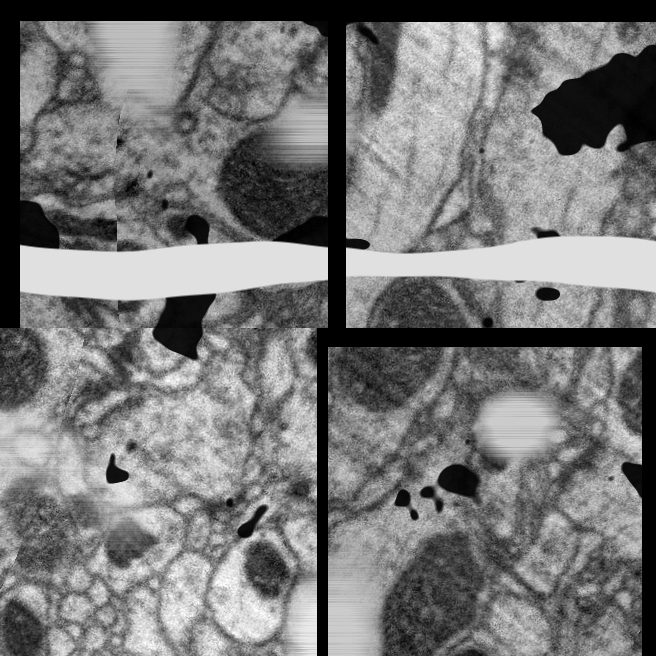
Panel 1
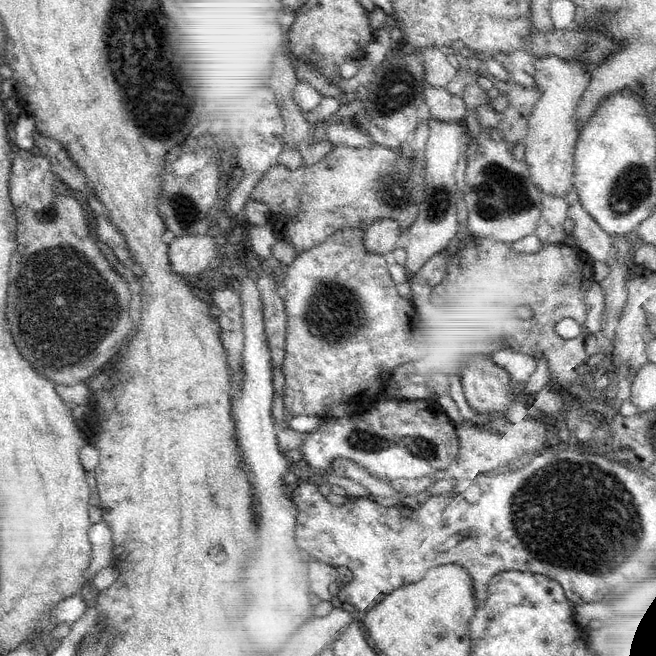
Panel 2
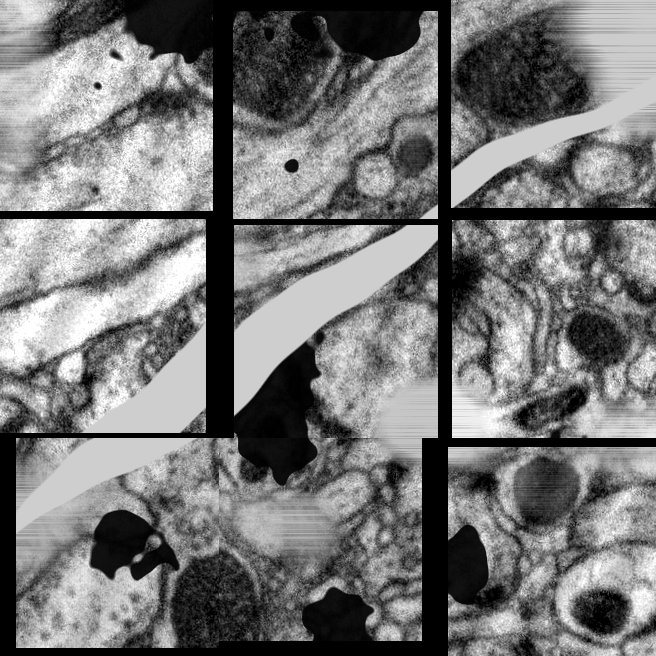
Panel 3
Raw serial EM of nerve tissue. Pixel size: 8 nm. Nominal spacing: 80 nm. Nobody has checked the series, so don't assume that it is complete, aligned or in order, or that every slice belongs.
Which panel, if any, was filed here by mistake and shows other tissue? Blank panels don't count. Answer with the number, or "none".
none

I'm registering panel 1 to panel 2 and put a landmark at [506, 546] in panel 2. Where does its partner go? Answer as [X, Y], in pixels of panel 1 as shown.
[219, 138]

